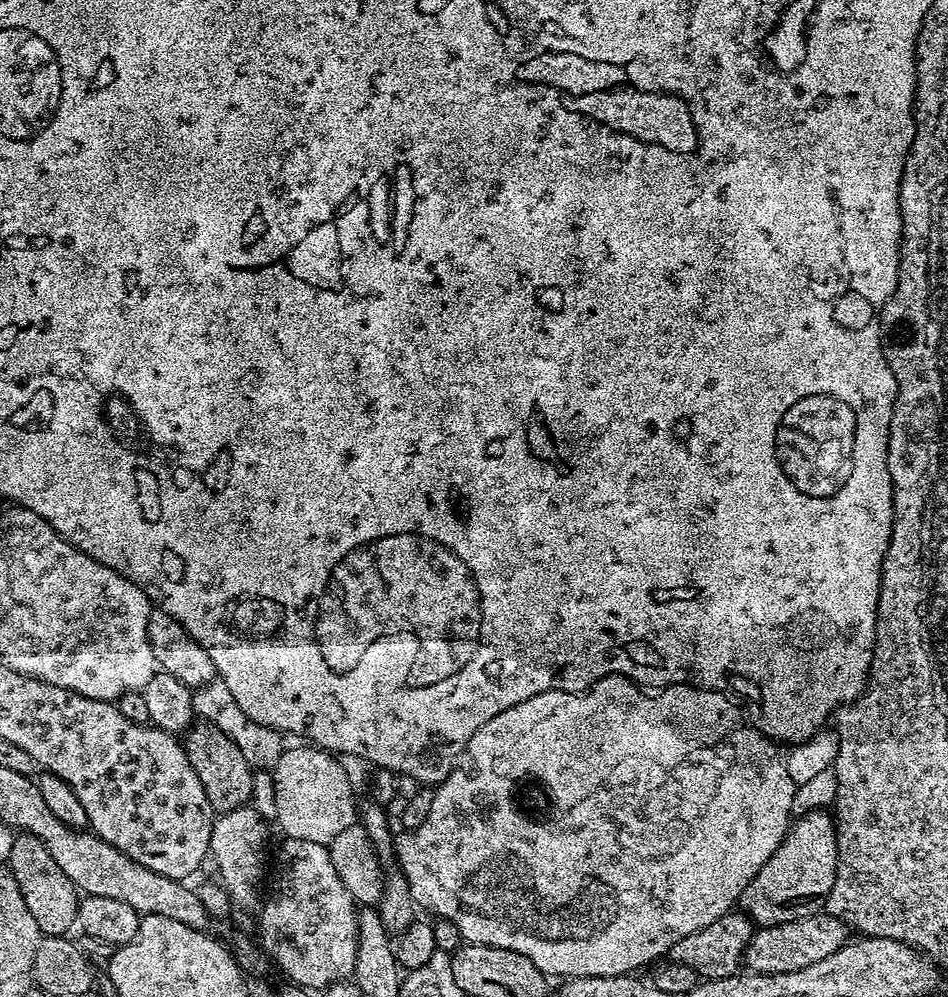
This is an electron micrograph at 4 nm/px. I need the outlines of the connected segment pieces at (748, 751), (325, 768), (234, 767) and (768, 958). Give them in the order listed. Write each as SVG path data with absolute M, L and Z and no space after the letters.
M615 675L603 676L587 692L550 690L534 694L534 698L526 698L526 702L518 702L518 706L510 706L510 710L502 710L490 718L468 743L466 756L476 763L472 772L453 770L435 789L440 793L440 804L444 804L444 816L460 816L460 808L464 808L464 816L472 820L468 864L464 864L468 872L460 876L460 884L452 880L452 884L440 892L444 918L457 924L467 943L514 950L530 958L530 962L549 977L571 978L635 973L640 970L636 968L654 963L659 956L667 957L682 938L733 911L745 886L762 866L766 866L766 858L770 858L784 841L797 785L790 774L786 774L781 753L776 753L777 745L759 727L751 728L743 714L727 699L729 697L723 692L691 684L674 684L651 692Z
M316 746L285 747L271 771L272 804L276 820L285 837L302 838L303 841L318 842L325 846L342 834L343 830L353 827L358 820L358 800L354 798L354 790L345 768L330 752Z
M196 722L187 729L183 737L184 753L202 782L202 790L217 813L226 813L247 805L252 799L252 774L254 768L242 756L242 750L220 727L211 722Z
M817 914L794 922L782 922L778 926L760 928L753 931L748 944L746 964L754 972L793 972L822 962L829 954L834 954L841 946L849 943L850 929L836 916Z

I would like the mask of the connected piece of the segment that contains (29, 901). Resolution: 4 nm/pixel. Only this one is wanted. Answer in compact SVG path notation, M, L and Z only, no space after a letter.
M20 834L17 837L8 848L6 867L12 871L14 882L18 882L22 902L26 902L26 910L30 910L44 936L68 936L77 923L76 911L81 902L74 882L70 882L66 874L62 874L58 862L50 858L50 850L46 850L37 836Z

